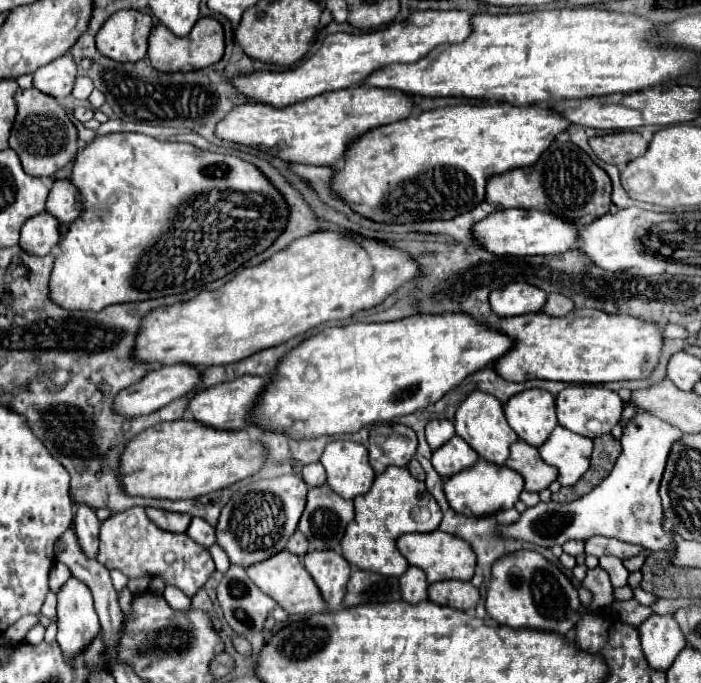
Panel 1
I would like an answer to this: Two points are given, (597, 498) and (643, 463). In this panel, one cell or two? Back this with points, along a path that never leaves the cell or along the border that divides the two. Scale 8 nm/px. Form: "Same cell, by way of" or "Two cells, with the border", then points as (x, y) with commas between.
Same cell, by way of (633, 490), (645, 464)

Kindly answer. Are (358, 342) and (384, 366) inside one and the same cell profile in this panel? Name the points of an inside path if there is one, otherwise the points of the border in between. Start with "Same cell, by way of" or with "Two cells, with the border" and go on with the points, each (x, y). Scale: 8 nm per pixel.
Same cell, by way of (380, 374)

